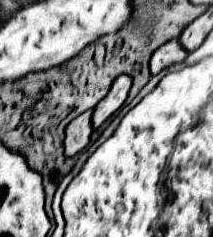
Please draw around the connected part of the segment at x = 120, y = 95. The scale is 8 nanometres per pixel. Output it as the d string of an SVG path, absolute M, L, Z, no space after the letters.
M118 75L108 91L108 95L94 107L94 115L92 115L92 125L94 129L98 129L114 111L118 111L122 107L122 103L126 101L128 93L132 89L132 77L130 75Z

